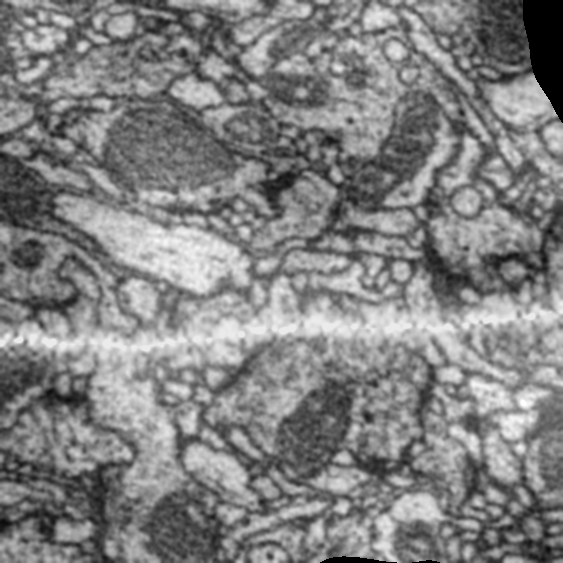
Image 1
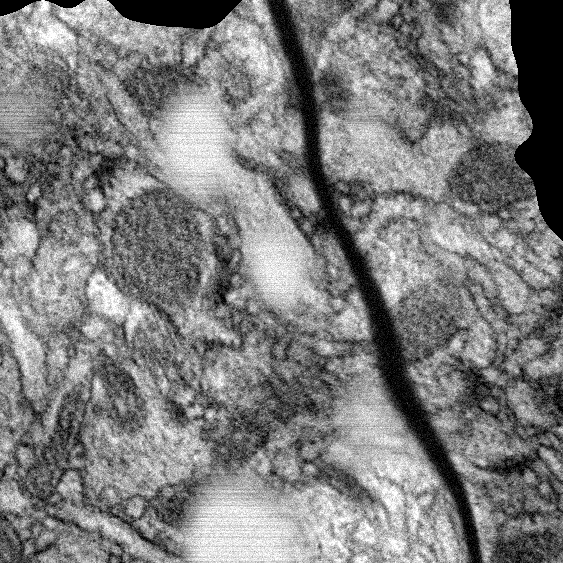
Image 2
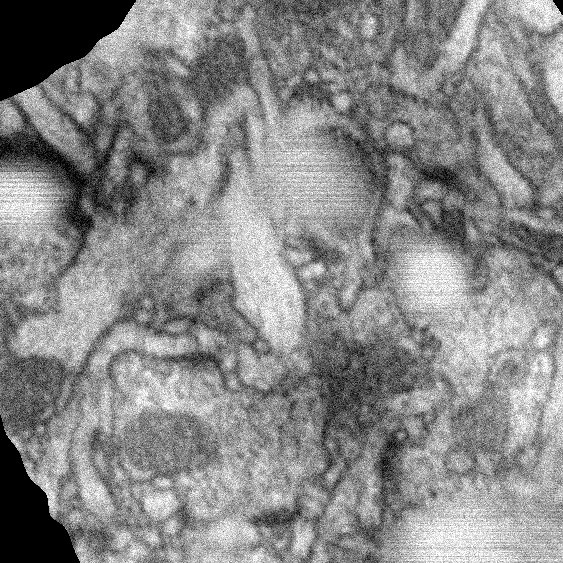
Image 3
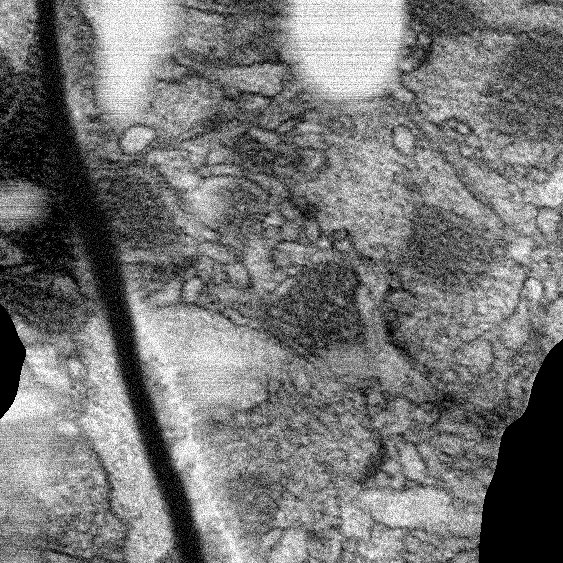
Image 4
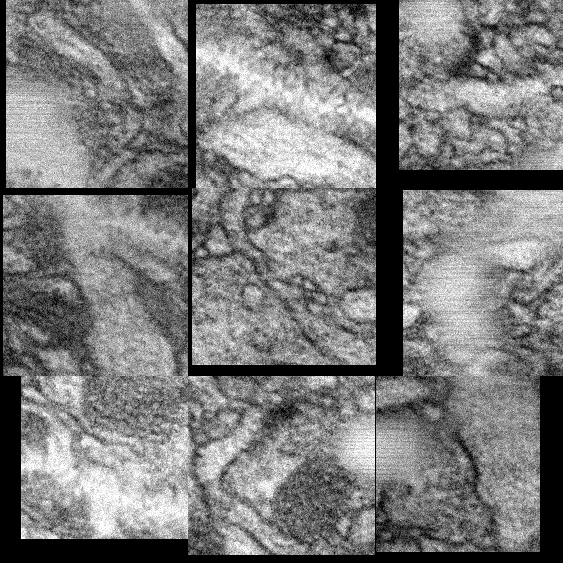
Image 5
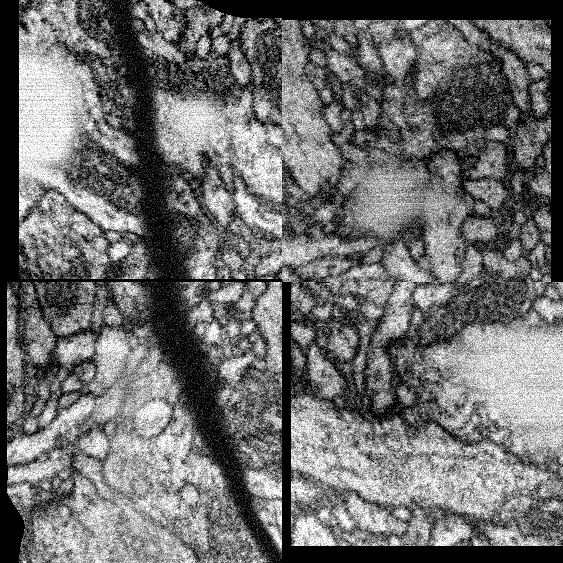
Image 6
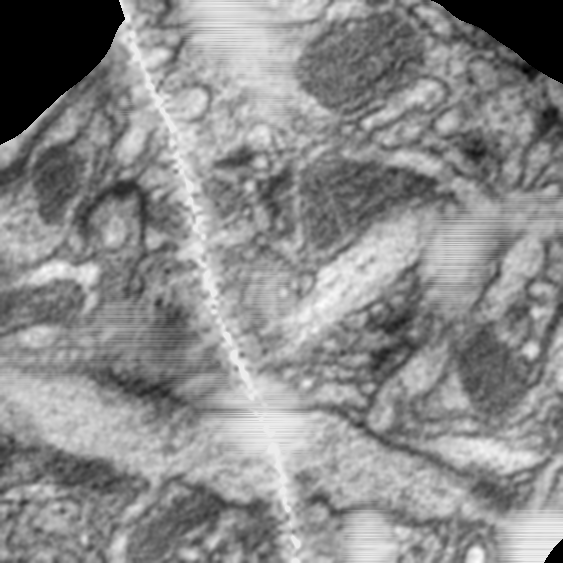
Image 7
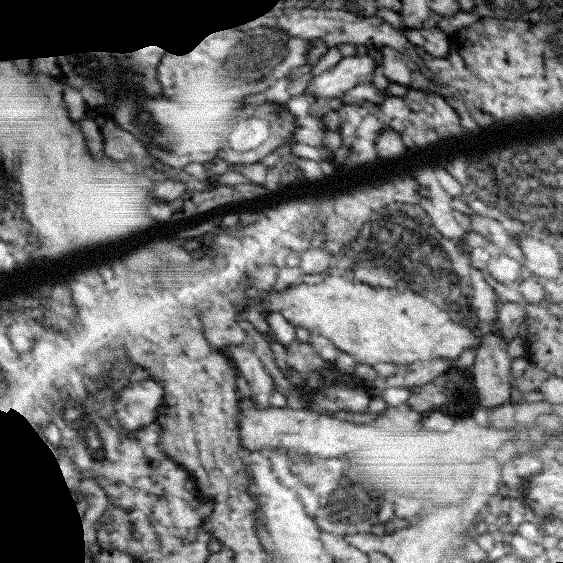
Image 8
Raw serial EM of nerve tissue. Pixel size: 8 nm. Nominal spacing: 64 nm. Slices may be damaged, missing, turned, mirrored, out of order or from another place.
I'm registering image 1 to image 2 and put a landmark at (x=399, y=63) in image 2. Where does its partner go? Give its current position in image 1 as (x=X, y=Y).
(x=53, y=459)

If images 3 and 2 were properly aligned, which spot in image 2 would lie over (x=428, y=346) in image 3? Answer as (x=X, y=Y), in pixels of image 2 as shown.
(x=211, y=431)

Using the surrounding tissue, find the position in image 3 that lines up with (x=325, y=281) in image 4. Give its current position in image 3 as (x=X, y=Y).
(x=391, y=363)

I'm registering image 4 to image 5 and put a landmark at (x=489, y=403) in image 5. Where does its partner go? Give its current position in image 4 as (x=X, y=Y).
(x=125, y=419)

